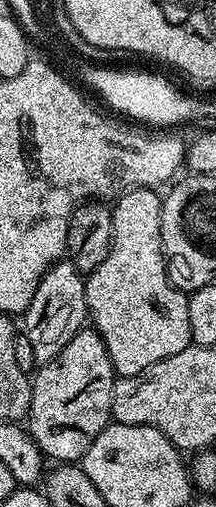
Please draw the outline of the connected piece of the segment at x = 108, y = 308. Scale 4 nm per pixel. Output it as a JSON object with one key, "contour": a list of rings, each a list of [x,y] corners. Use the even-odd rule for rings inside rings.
{"contour":[[[134,186],[122,193],[117,203],[112,203],[113,239],[107,258],[85,278],[85,308],[91,319],[92,329],[107,344],[114,375],[130,378],[175,352],[191,345],[191,320],[187,316],[189,299],[186,291],[178,290],[165,268],[165,250],[161,247],[162,195],[147,186]]]}

